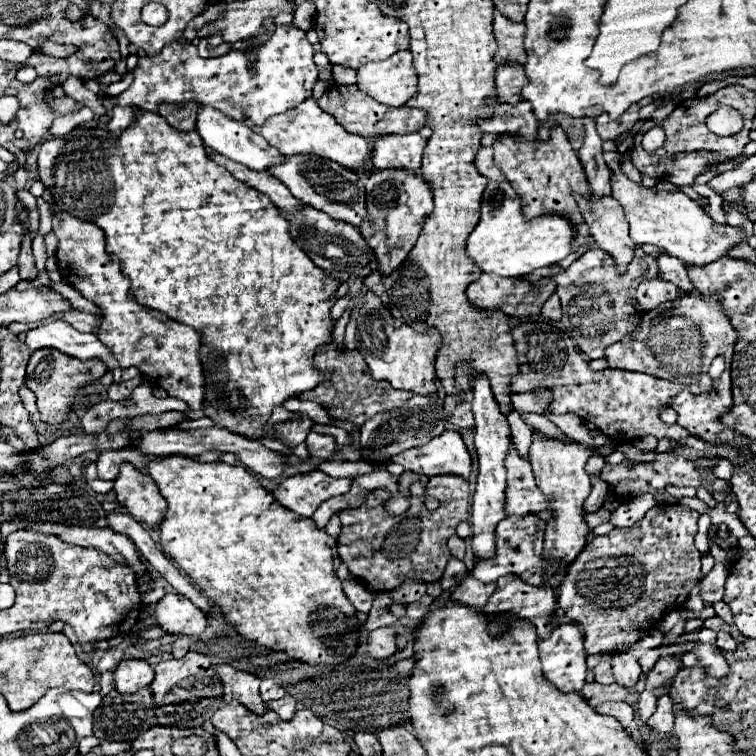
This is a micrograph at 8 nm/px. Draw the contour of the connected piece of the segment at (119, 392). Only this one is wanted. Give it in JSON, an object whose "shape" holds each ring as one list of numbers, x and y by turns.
{"shape":[[112,383,107,390,107,396,112,401,122,401,127,397,127,389,125,383,114,384]]}

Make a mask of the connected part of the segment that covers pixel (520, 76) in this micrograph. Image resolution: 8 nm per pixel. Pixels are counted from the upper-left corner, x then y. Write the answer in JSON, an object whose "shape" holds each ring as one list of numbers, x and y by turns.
{"shape":[[500,63,496,73,496,87,500,103,516,105,522,99,522,89,528,85,524,69,514,63]]}

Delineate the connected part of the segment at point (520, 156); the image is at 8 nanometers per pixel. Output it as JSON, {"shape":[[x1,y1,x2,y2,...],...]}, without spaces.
{"shape":[[552,127,550,141,524,143,524,139,498,139,494,143,494,163,520,195,524,217,528,221,540,215,562,215,572,223,576,233,572,239,572,251,580,257,590,249,590,231,582,219,574,195,584,195,588,199,592,193,582,163,578,161,578,153,572,149,566,133,560,127]]}

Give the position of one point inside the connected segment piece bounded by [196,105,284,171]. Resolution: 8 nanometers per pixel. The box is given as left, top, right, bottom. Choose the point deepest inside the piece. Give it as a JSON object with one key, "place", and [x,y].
{"place":[237,141]}

